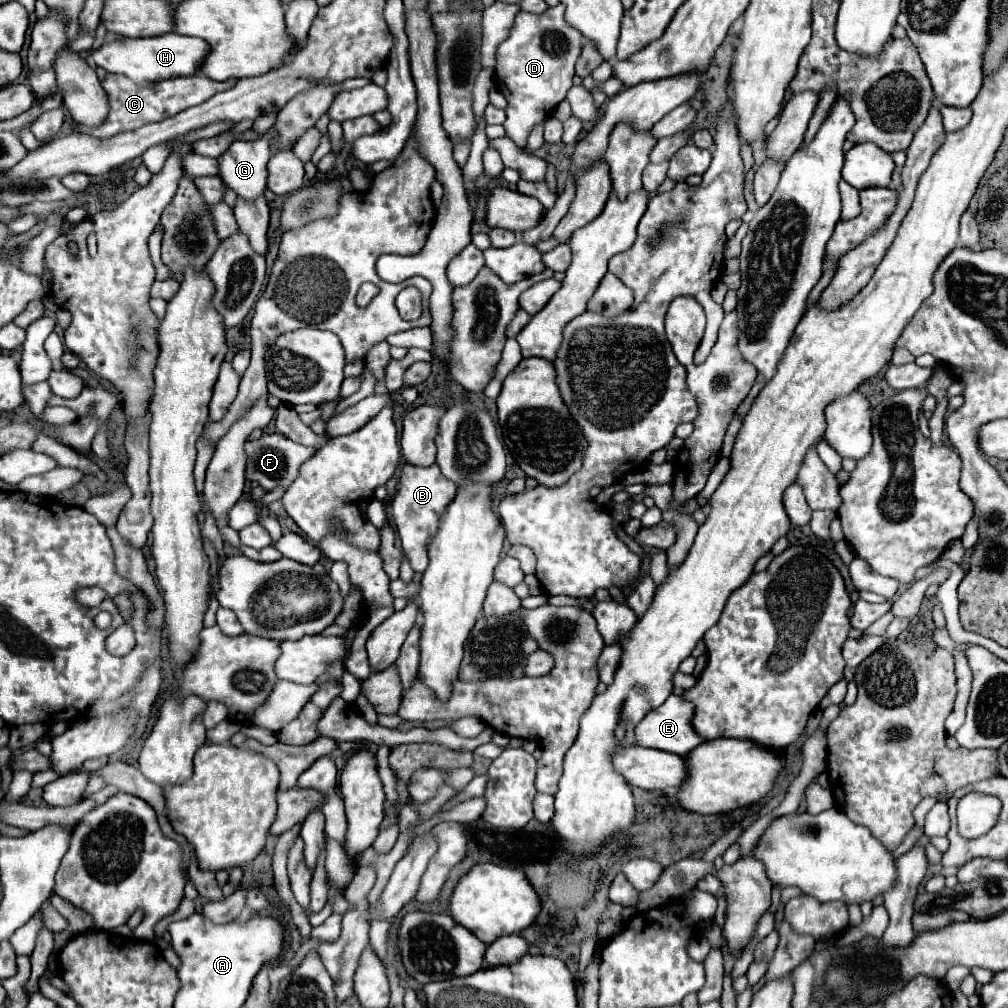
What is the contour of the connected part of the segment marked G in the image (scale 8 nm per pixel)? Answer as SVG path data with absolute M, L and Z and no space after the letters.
M263 136L257 142L233 142L219 158L223 182L243 200L255 202L267 190L267 162L269 139Z

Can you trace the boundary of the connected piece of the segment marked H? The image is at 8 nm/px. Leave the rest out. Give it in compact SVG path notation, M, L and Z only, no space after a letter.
M173 32L153 36L153 38L121 38L105 42L101 48L93 50L93 60L99 68L111 72L111 74L123 74L131 80L167 80L177 76L191 76L199 62L209 52L207 42L199 38L187 38Z

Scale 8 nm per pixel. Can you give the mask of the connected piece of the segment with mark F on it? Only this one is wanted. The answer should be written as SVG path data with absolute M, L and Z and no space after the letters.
M273 432L273 434L263 434L259 440L245 442L245 452L247 452L247 470L245 470L247 478L259 482L259 486L269 492L277 484L283 484L287 488L291 482L295 482L295 478L299 476L301 464L307 462L317 450L311 446L297 444L279 432Z

